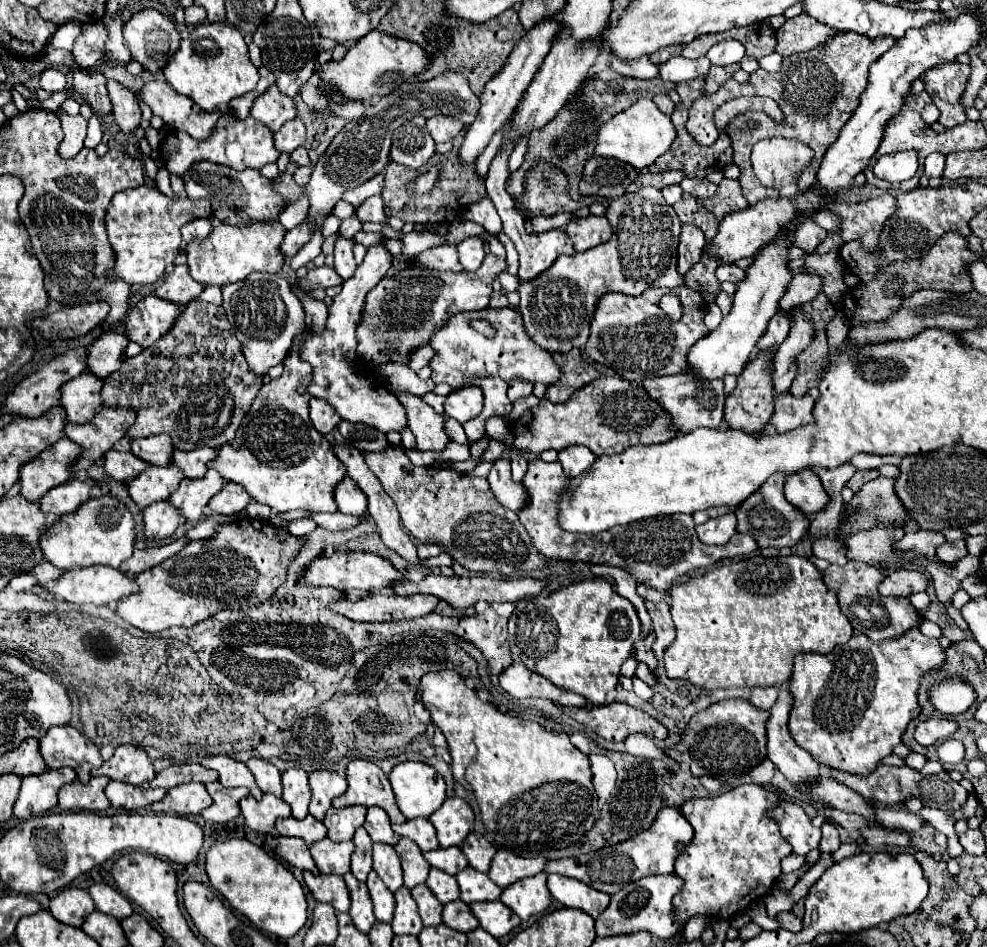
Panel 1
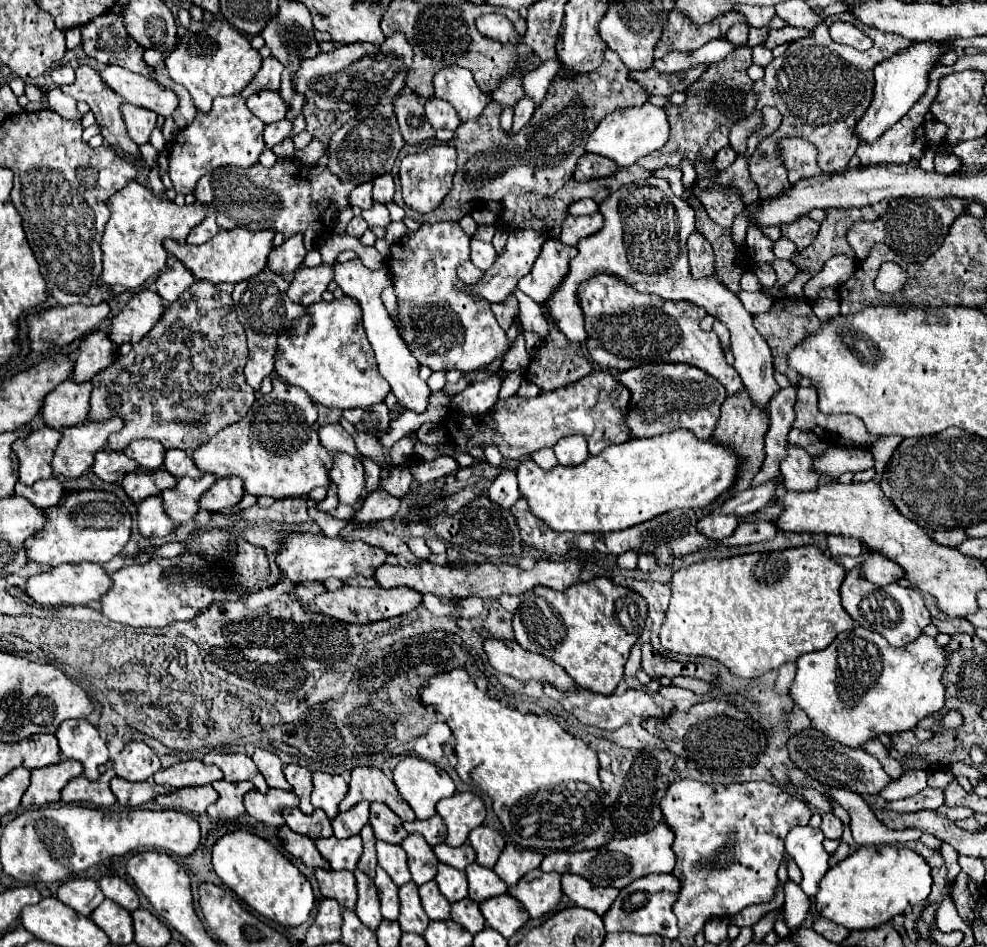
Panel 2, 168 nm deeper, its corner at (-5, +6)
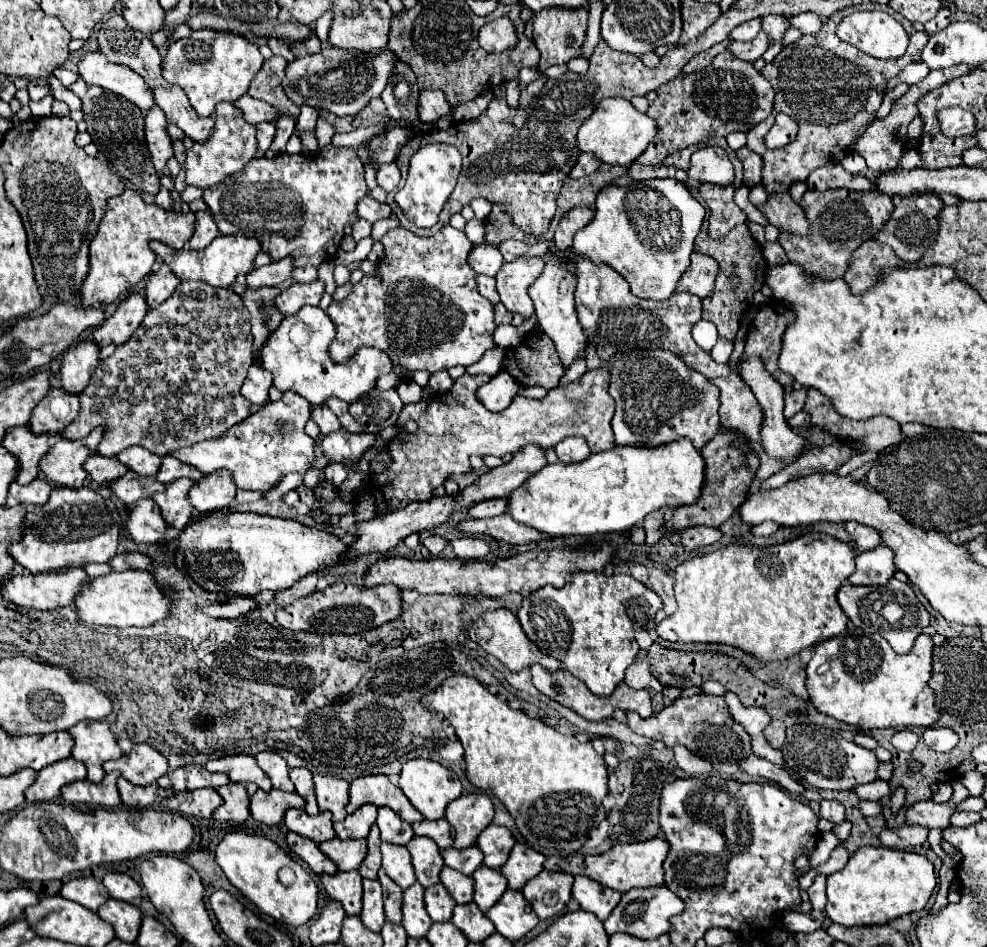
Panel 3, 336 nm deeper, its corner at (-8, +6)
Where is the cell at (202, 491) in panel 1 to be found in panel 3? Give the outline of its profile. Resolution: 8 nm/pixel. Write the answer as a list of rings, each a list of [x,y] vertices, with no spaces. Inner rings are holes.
[[[178,479],[172,481],[170,485],[166,485],[166,489],[158,495],[152,495],[150,499],[160,507],[164,521],[176,529],[182,531],[190,519],[192,519],[192,511],[194,507],[188,501],[188,489],[194,485],[192,479]]]

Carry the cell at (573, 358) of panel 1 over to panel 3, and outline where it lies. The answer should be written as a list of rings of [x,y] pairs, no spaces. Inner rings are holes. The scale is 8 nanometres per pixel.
[[[530,333],[522,343],[510,347],[506,353],[510,363],[504,363],[502,371],[510,373],[520,385],[540,385],[544,389],[558,387],[564,369],[556,347],[546,333]]]

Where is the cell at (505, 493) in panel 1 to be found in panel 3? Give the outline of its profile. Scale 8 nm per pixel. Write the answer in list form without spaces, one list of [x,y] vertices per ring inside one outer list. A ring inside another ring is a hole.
[[[486,499],[480,503],[474,503],[468,509],[468,515],[474,519],[482,519],[482,517],[496,517],[506,513],[506,499]]]

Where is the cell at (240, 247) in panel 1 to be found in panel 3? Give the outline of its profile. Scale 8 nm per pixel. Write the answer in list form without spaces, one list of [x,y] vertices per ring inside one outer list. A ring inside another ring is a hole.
[[[218,235],[206,249],[200,251],[192,251],[192,249],[172,249],[166,247],[160,241],[152,241],[150,243],[152,251],[162,259],[162,263],[166,263],[174,275],[180,281],[204,281],[212,287],[230,287],[230,283],[238,277],[238,275],[246,275],[252,271],[252,263],[254,257],[260,253],[260,243],[254,237],[242,237],[242,235]]]

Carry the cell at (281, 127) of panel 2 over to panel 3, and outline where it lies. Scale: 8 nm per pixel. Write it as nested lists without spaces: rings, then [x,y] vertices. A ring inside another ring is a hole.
[[[258,123],[256,125],[256,141],[258,141],[258,149],[260,151],[266,151],[274,139],[274,133],[276,133],[276,127],[274,123]]]

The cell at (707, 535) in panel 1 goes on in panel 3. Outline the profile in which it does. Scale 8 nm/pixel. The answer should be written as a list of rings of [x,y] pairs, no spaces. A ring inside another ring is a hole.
[[[700,525],[700,527],[690,527],[690,529],[682,531],[680,533],[680,543],[684,545],[684,549],[694,551],[694,549],[700,549],[700,547],[716,543],[720,537],[722,537],[722,533],[718,529]]]

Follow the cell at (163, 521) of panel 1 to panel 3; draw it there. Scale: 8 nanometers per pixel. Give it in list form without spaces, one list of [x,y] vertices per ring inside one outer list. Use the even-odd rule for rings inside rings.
[[[140,499],[128,513],[126,531],[134,543],[160,543],[166,535],[166,521],[152,499]]]

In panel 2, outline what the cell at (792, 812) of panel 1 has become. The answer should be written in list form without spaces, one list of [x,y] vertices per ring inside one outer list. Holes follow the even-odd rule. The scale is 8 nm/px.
[[[811,825],[793,827],[785,839],[787,853],[793,857],[793,861],[799,865],[803,873],[801,889],[809,897],[815,897],[819,881],[829,869],[829,855],[823,849],[823,839],[823,831]]]

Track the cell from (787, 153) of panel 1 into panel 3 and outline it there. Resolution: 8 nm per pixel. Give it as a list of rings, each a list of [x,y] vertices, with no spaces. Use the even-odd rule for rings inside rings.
[[[828,163],[826,167],[814,169],[808,179],[808,189],[830,189],[830,187],[846,187],[852,191],[874,191],[876,183],[864,175],[852,175],[844,171],[840,163]]]

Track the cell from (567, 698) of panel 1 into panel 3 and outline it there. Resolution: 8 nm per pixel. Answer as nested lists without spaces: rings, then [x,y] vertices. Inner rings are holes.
[[[494,609],[494,611],[486,611],[480,619],[476,619],[470,627],[468,627],[468,635],[474,643],[478,643],[486,653],[494,655],[498,661],[502,661],[510,671],[522,671],[526,667],[530,667],[532,663],[540,663],[542,667],[556,671],[562,669],[562,663],[548,657],[546,653],[542,653],[522,631],[518,617],[514,613],[510,613],[508,609]]]

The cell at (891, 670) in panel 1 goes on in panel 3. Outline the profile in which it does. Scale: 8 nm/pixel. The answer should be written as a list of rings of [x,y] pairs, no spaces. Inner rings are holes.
[[[846,629],[816,647],[814,657],[806,665],[808,697],[818,711],[852,727],[930,727],[940,717],[934,707],[934,693],[928,687],[932,649],[934,643],[924,633],[918,635],[910,653],[898,655],[882,635]]]

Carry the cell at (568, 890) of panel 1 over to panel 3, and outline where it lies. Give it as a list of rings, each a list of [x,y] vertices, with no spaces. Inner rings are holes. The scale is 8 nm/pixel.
[[[576,877],[572,887],[572,897],[580,903],[580,909],[594,913],[600,921],[606,921],[612,909],[618,905],[622,895],[618,891],[610,891],[600,883],[594,883],[586,877]]]

